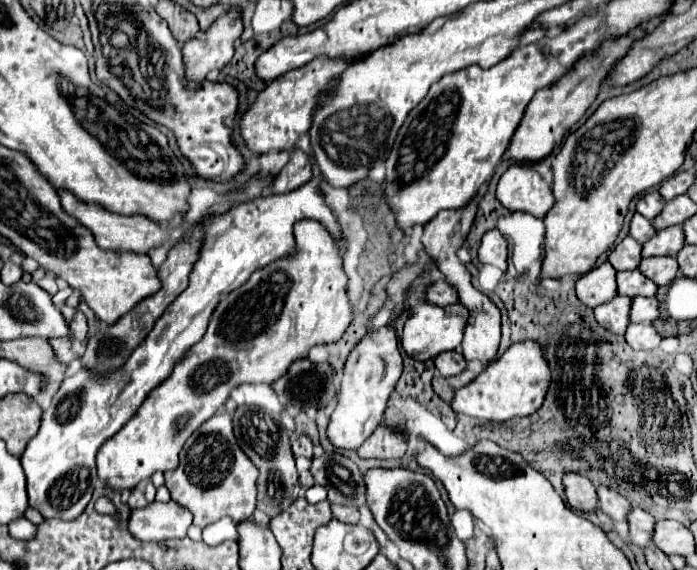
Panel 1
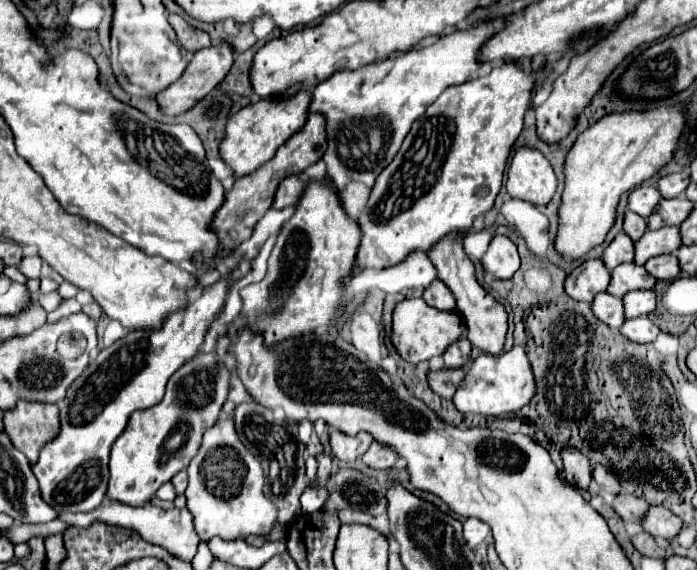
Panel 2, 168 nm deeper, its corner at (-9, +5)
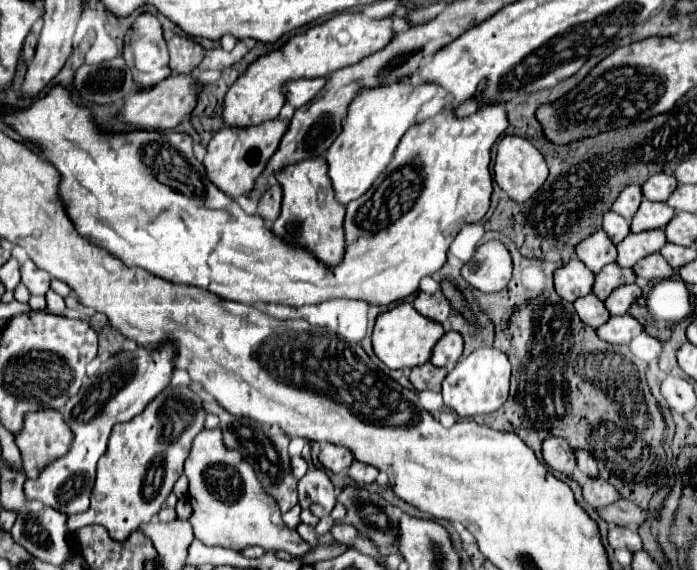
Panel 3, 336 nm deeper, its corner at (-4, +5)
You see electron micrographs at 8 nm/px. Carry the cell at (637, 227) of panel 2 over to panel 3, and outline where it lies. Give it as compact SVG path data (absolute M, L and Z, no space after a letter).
M608 211L604 217L602 217L602 229L604 233L612 239L612 243L620 243L628 233L630 233L630 225L624 217L616 215L614 211Z

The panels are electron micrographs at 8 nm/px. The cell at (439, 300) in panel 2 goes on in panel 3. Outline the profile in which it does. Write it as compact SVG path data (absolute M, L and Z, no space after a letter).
M440 289L436 293L420 291L418 297L414 299L414 307L420 315L424 315L436 323L444 323L452 311L452 305L448 303L448 299L444 297L444 293Z

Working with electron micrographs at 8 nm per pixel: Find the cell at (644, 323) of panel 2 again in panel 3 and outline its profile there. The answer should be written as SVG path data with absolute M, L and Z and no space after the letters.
M630 315L610 317L602 327L596 329L600 339L604 339L606 343L630 343L630 339L640 335L642 331L642 325Z

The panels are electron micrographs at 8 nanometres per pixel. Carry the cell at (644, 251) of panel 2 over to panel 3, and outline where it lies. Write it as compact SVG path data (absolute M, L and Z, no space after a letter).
M652 229L652 231L642 231L642 233L630 233L622 243L618 243L618 257L616 263L620 267L634 267L638 259L648 257L650 253L656 253L664 247L666 235L662 229Z

